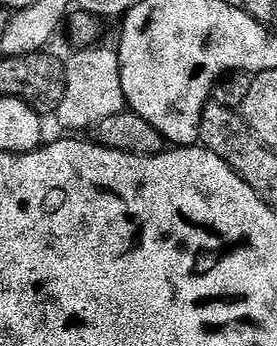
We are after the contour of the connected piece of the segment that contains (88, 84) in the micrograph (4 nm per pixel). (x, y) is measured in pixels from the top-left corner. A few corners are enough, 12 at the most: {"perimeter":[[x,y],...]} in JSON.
{"perimeter":[[77,50],[54,113],[68,133],[125,110],[119,54]]}

